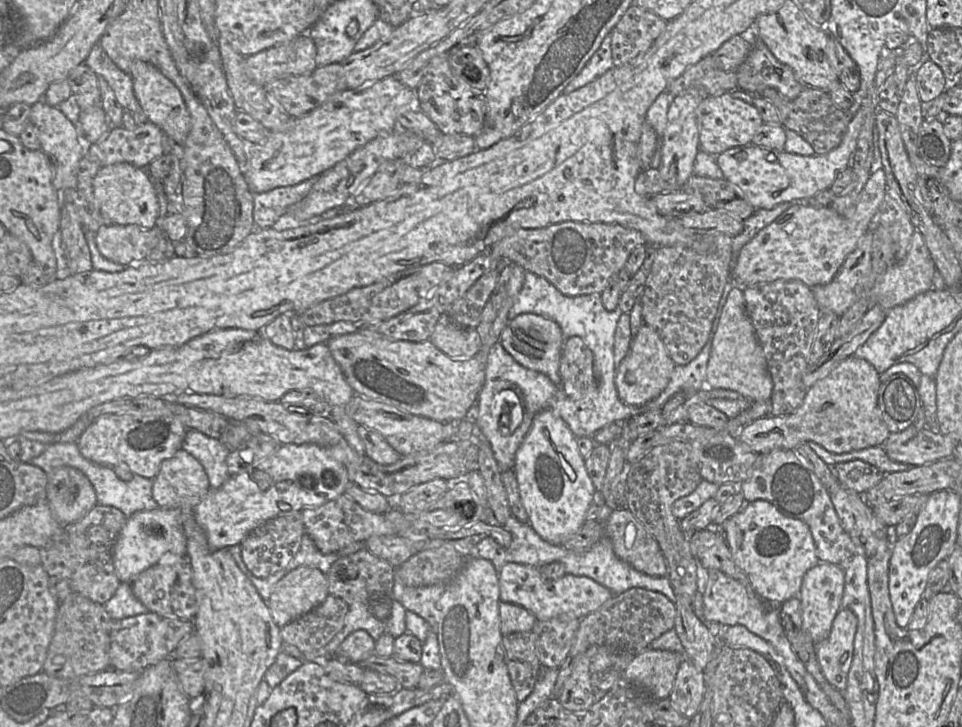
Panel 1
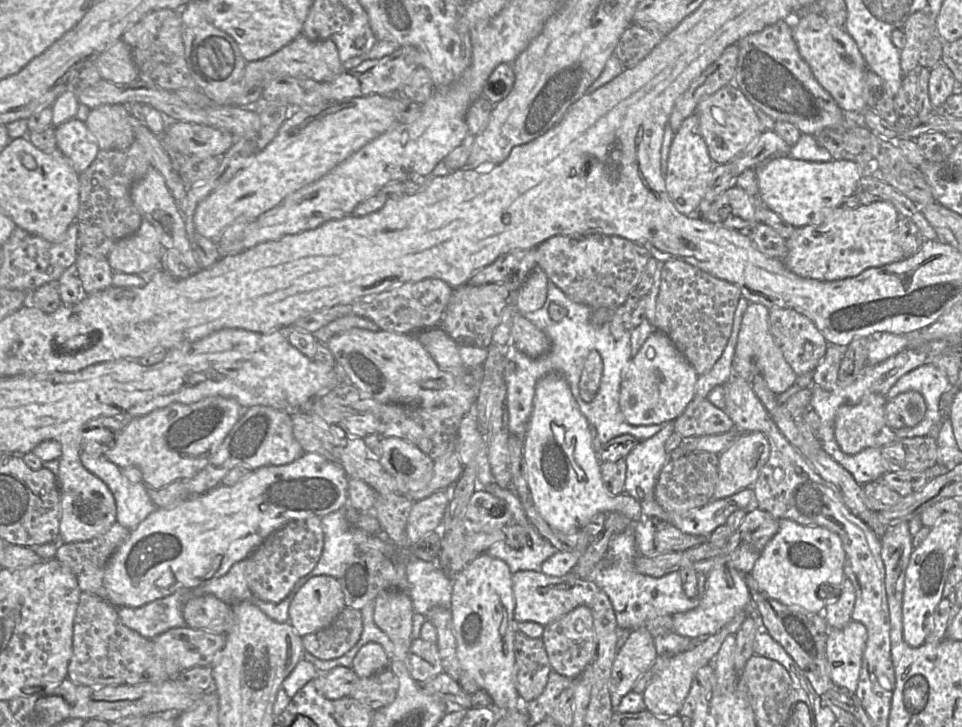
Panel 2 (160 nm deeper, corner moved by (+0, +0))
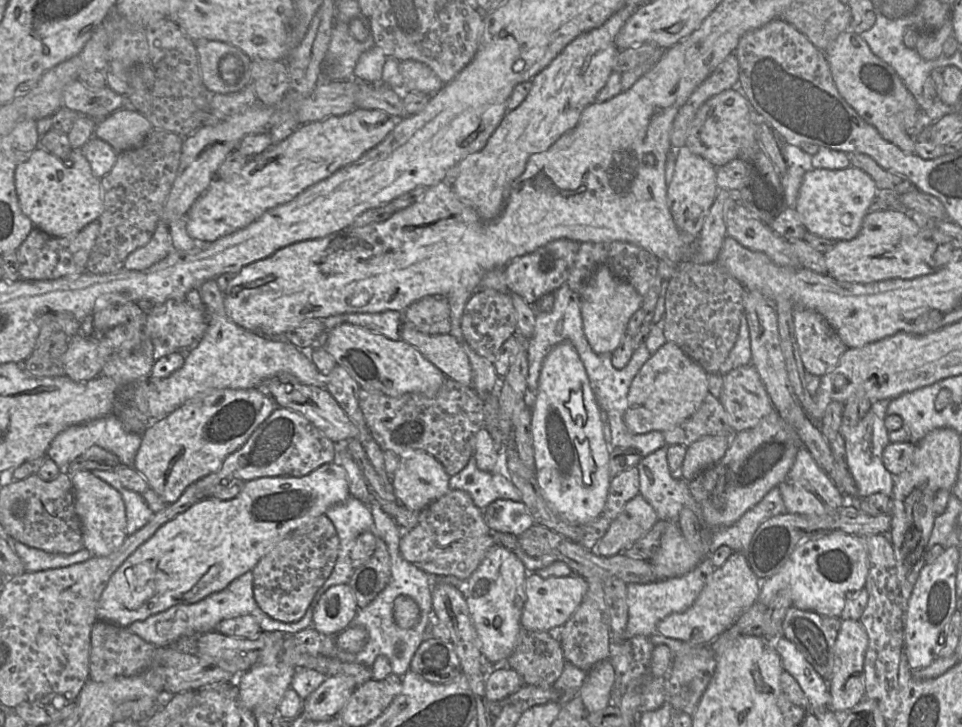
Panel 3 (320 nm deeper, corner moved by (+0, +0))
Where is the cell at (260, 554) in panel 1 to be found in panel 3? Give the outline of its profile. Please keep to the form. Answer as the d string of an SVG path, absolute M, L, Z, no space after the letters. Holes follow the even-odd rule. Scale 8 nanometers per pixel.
M326 515L294 530L273 546L253 568L255 601L275 620L284 623L299 621L315 603L317 592L331 575L338 550L339 537Z

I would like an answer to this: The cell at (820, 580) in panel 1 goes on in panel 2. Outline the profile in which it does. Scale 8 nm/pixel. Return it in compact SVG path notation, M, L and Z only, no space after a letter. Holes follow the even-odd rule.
M845 578L841 584L841 593L835 602L829 603L823 612L819 612L829 625L830 629L839 629L852 620L856 595L853 584Z

